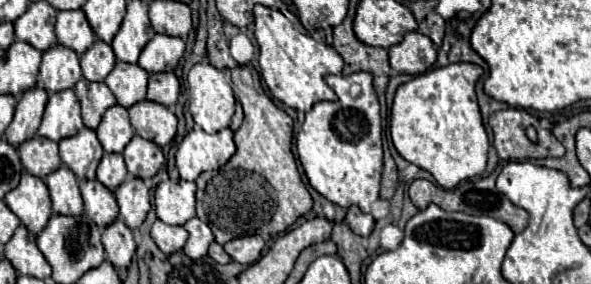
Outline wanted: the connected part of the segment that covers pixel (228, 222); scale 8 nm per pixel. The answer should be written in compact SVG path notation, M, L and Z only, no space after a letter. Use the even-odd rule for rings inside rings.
M239 65L231 75L245 113L243 125L235 133L237 153L223 167L205 171L197 179L197 217L211 227L219 245L245 235L285 233L313 207L291 151L293 119L265 95L255 67Z

